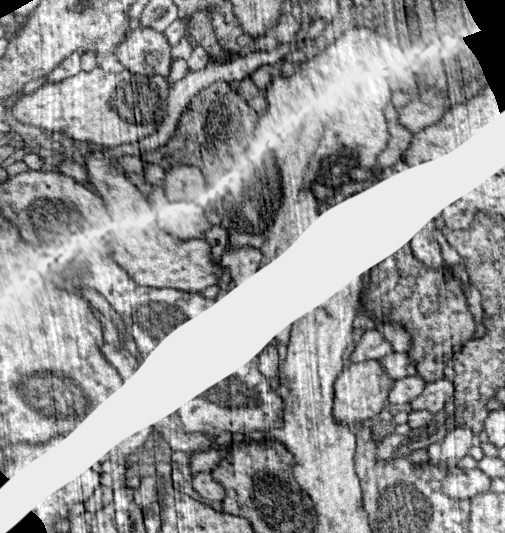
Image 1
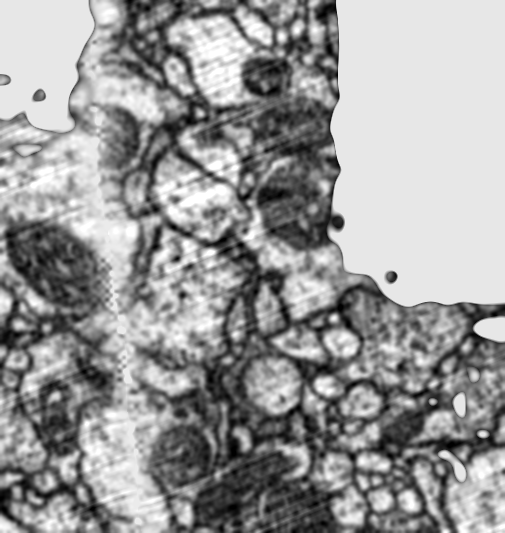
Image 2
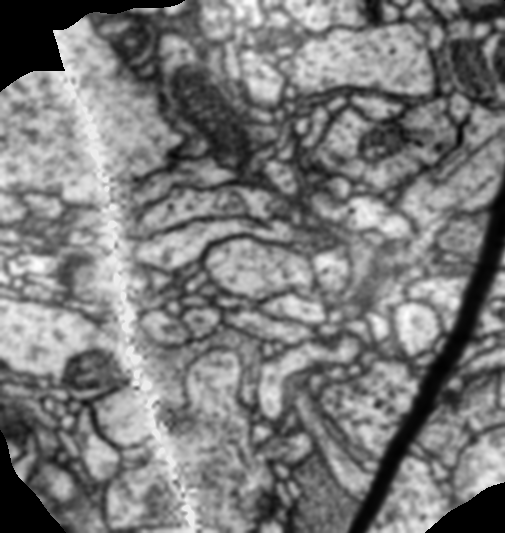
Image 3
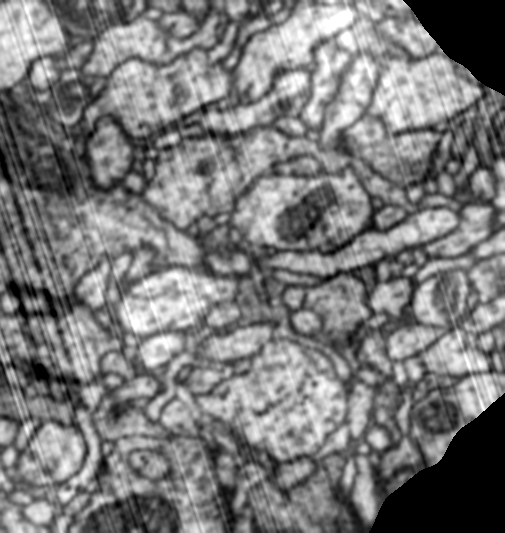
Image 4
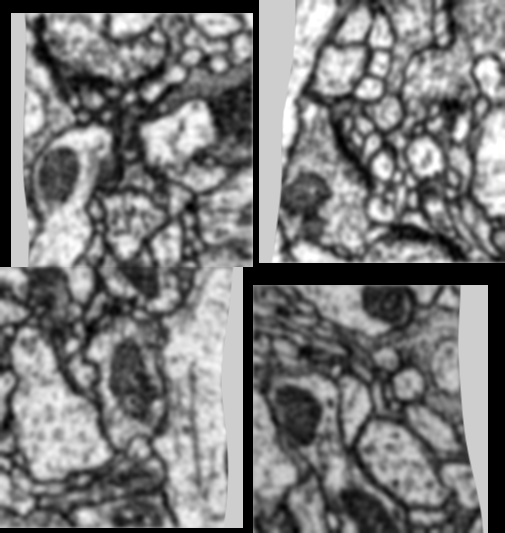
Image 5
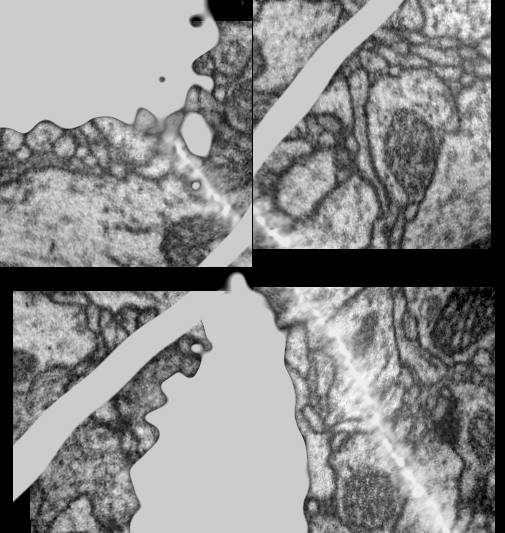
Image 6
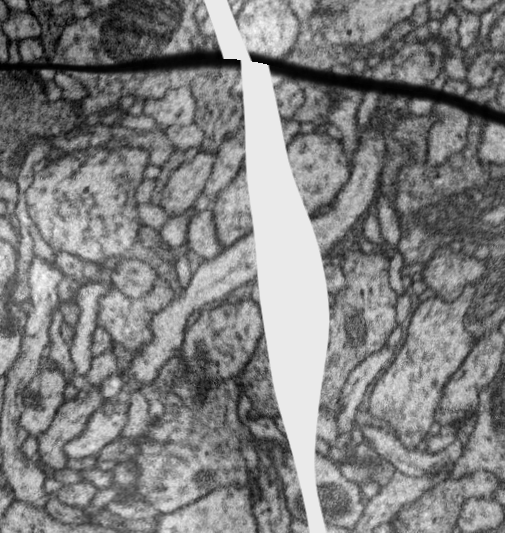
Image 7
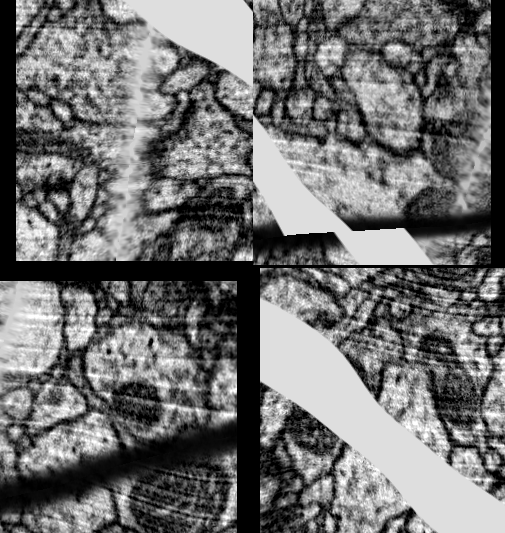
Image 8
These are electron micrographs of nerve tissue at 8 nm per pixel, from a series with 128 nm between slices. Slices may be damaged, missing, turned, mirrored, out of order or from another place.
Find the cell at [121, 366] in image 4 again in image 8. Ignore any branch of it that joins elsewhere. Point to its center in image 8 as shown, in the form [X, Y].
[18, 405]

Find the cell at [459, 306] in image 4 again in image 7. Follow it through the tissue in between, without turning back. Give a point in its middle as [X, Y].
[44, 393]

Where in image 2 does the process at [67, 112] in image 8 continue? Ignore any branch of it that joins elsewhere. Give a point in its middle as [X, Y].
[447, 366]

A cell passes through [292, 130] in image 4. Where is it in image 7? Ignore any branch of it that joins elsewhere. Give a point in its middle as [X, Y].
[325, 425]

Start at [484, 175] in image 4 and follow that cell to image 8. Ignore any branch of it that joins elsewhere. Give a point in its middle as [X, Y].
[165, 194]

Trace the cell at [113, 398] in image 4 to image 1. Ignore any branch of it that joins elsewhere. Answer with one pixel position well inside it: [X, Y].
[130, 164]

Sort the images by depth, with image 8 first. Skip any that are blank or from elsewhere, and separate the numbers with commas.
8, 2, 6, 1, 5, 3, 7, 4

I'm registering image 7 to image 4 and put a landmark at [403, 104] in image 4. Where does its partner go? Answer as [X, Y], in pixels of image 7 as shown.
[214, 506]

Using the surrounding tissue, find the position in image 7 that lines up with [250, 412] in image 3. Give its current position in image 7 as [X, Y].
[162, 88]

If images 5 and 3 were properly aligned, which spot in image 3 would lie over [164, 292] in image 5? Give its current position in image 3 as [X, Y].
[357, 215]

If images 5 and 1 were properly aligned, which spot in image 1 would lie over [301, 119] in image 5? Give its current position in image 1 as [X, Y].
[358, 444]

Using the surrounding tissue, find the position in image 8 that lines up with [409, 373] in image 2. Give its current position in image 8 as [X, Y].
[84, 109]

